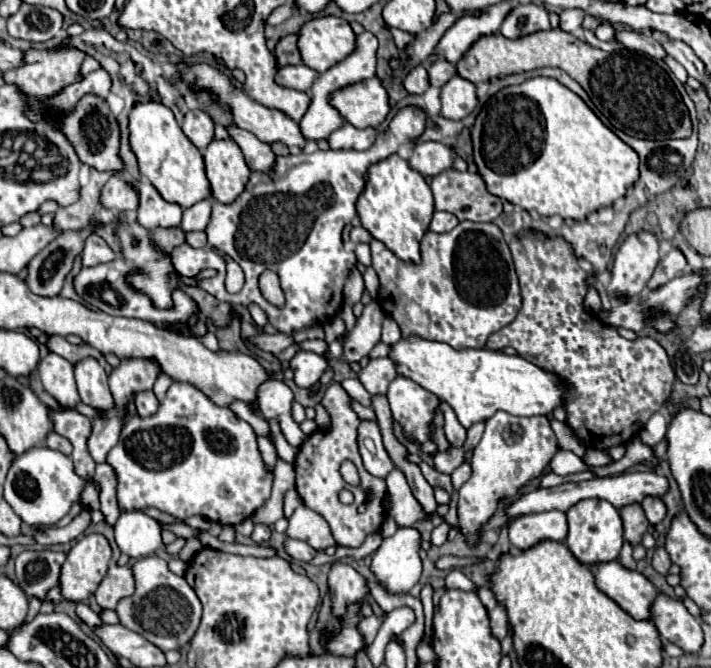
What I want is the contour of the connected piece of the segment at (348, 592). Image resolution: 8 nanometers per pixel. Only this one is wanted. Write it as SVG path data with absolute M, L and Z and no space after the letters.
M333 562L329 570L329 590L333 600L333 614L341 616L349 602L359 602L369 594L365 578L345 562Z

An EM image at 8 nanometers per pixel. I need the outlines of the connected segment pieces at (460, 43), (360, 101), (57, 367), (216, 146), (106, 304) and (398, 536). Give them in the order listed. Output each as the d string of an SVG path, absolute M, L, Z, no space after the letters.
M501 2L497 6L491 6L489 10L483 10L481 16L461 16L439 40L435 54L455 64L479 36L497 32L509 10L511 4Z
M361 80L339 88L329 96L331 106L353 126L379 126L389 112L389 98L381 82Z
M49 352L39 364L39 378L43 382L43 388L63 408L75 408L81 402L77 382L73 376L73 364L65 358Z
M231 138L213 140L205 148L203 158L213 198L217 198L221 204L233 202L243 192L251 176L237 142Z
M115 258L113 262L101 264L101 266L93 266L93 268L83 268L79 272L79 276L75 278L75 290L77 294L91 306L95 306L97 310L111 314L111 316L125 316L125 318L139 318L139 320L147 320L151 324L165 324L165 322L187 322L191 316L199 316L199 306L193 298L189 298L181 288L175 288L171 298L173 298L173 306L167 310L159 310L157 306L153 306L151 298L139 290L135 290L129 282L127 276L135 274L135 266L123 258Z
M399 528L375 552L371 570L391 594L403 594L417 584L421 576L419 542L421 536L417 530Z

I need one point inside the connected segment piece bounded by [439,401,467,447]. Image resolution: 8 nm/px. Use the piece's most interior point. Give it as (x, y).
(455, 433)

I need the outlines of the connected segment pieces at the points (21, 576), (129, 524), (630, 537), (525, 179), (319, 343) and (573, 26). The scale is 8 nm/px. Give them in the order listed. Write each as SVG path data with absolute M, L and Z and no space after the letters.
M41 550L41 552L21 552L15 558L15 572L21 590L27 596L37 596L45 600L49 588L59 584L59 568L65 562L63 552Z
M123 512L115 524L115 542L131 558L143 558L163 546L157 520L143 512Z
M625 506L625 510L621 510L619 514L623 518L623 528L625 528L623 538L631 546L641 544L643 534L649 530L649 522L647 522L647 518L643 514L643 508L641 506Z
M535 76L517 86L507 86L491 96L475 118L471 128L473 160L485 180L487 190L523 210L535 210L541 216L559 214L561 218L585 220L589 212L611 206L625 194L625 188L639 178L637 154L619 140L593 110L555 78Z
M315 339L315 340L306 340L301 343L297 343L301 350L315 352L321 356L324 356L327 351L327 343L324 340Z
M571 8L571 10L563 10L559 16L561 16L561 30L577 32L581 28L585 12L581 8Z

